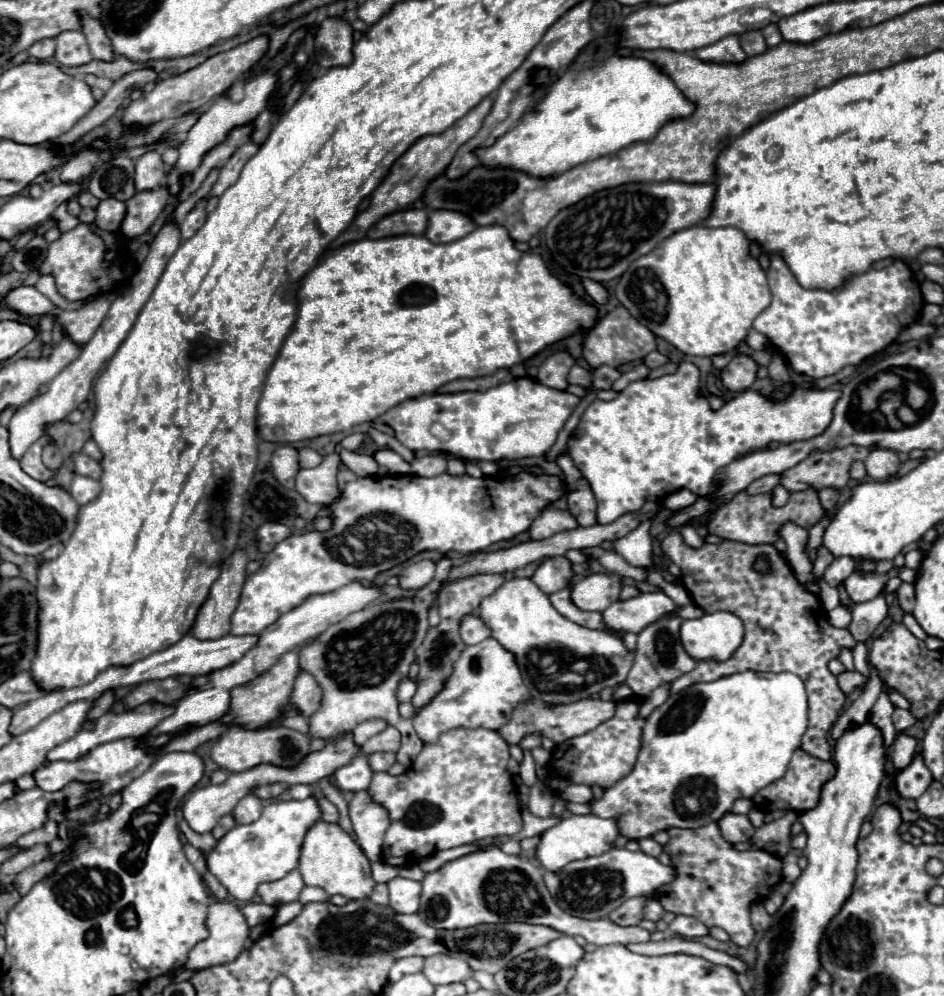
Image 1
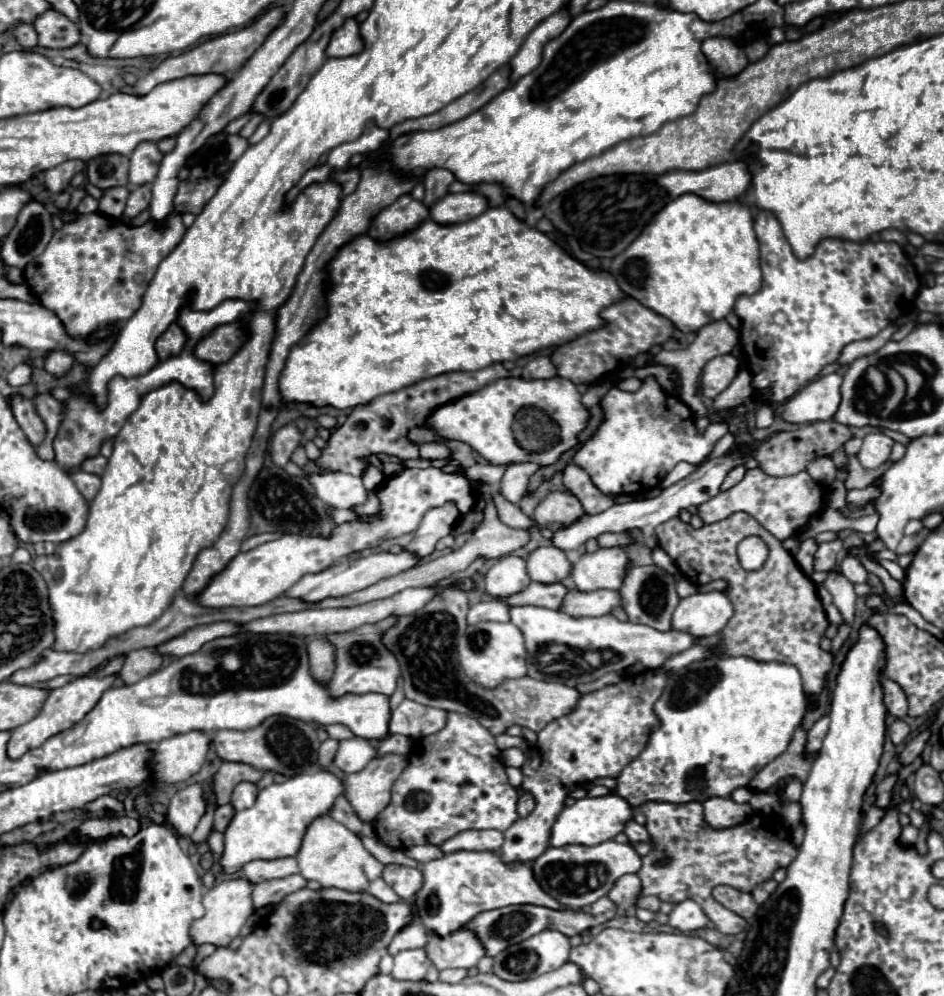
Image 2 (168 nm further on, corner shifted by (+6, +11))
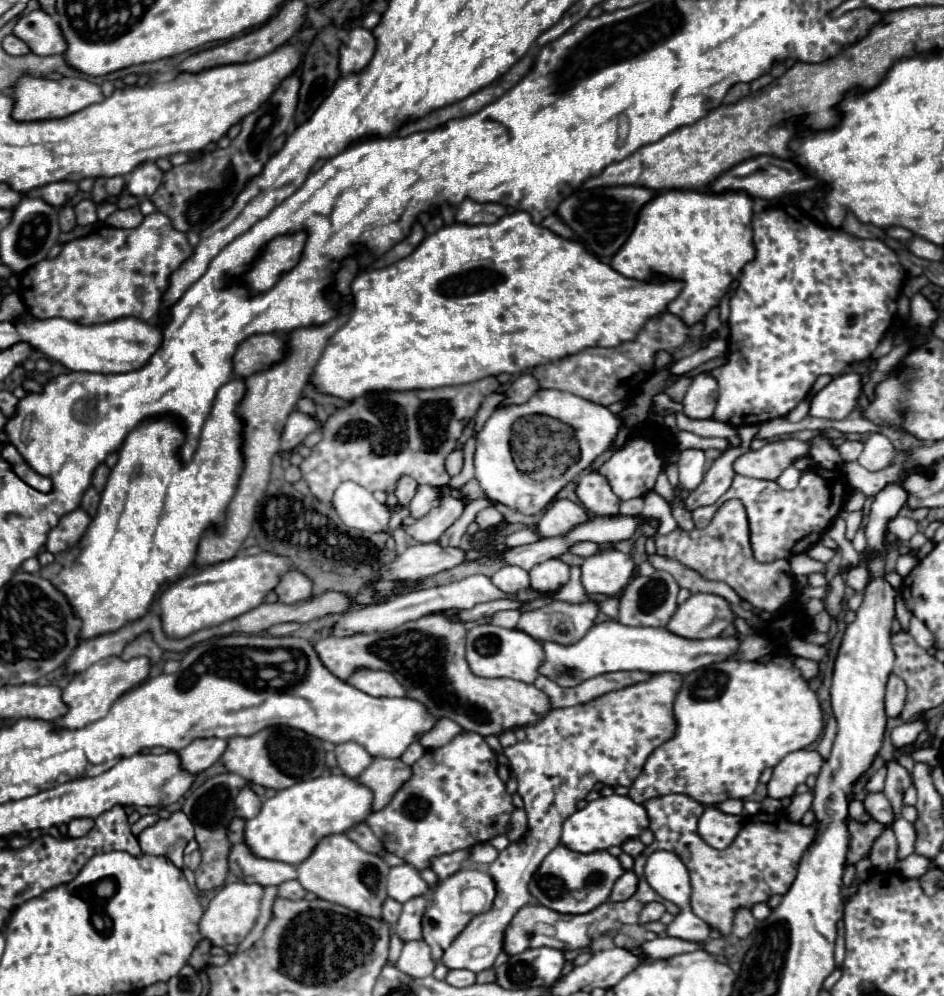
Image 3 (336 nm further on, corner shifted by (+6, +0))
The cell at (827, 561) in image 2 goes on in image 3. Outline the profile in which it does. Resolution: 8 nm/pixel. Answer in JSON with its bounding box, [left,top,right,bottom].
[789,554,827,576]

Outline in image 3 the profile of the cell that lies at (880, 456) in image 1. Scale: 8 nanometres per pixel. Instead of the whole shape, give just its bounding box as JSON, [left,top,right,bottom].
[857,434,897,470]

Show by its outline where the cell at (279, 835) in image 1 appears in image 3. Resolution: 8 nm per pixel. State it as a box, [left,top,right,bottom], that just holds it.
[245,774,373,864]

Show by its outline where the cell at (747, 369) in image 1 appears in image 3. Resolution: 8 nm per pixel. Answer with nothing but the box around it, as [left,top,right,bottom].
[683,372,719,420]

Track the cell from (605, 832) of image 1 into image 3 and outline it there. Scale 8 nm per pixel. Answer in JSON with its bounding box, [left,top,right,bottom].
[561,796,649,854]

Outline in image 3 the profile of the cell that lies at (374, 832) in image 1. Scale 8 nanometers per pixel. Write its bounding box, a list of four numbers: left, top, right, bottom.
[359,758,411,812]

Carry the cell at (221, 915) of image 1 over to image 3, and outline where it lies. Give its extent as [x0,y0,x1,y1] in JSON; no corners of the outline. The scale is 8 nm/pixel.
[199,882,263,948]

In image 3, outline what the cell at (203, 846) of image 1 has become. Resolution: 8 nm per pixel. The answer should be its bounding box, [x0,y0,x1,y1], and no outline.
[229,844,297,886]

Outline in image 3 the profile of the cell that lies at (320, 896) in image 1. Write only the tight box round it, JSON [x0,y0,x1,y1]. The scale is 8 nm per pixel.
[277,880,305,900]

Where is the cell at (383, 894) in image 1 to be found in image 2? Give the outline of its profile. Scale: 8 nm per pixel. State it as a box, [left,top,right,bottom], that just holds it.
[369,879,401,903]

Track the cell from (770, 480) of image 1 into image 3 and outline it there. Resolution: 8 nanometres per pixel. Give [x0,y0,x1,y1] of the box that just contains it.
[685,424,759,510]

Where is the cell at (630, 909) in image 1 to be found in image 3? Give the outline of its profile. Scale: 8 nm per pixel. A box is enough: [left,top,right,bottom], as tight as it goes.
[609,870,637,902]

